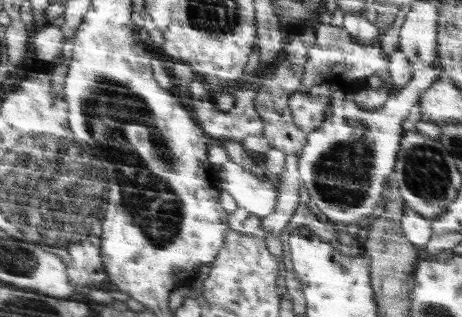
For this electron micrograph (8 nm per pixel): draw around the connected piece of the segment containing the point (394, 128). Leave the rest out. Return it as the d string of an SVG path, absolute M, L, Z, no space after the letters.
M438 59L431 65L431 68L414 70L409 84L395 94L395 99L388 99L385 105L376 111L359 108L350 92L331 94L331 117L314 130L313 134L308 134L306 147L303 148L301 157L298 158L301 180L310 196L310 205L318 214L338 226L345 226L345 224L359 224L359 220L373 213L373 208L377 206L381 198L384 182L390 179L390 174L394 171L399 146L405 134L403 120L408 118L411 108L418 104L421 92L439 80L441 73L442 68L439 66Z

